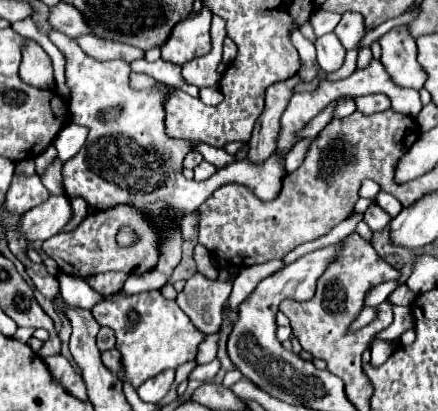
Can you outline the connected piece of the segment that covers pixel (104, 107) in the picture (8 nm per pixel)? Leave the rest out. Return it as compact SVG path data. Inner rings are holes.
M50 30L48 38L60 48L66 58L66 84L70 89L71 122L89 128L86 144L76 156L64 164L62 170L66 196L82 196L90 208L104 210L114 204L134 204L154 216L166 228L160 262L156 266L162 274L172 274L182 258L182 238L168 220L166 208L182 214L194 212L214 190L224 184L242 184L264 202L270 202L280 192L280 182L286 176L284 156L274 152L266 164L250 164L250 160L234 162L232 170L218 170L206 182L190 182L182 176L182 160L194 146L192 142L172 140L164 132L164 104L162 90L136 92L128 86L130 66L124 60L98 62L86 56L74 38Z

